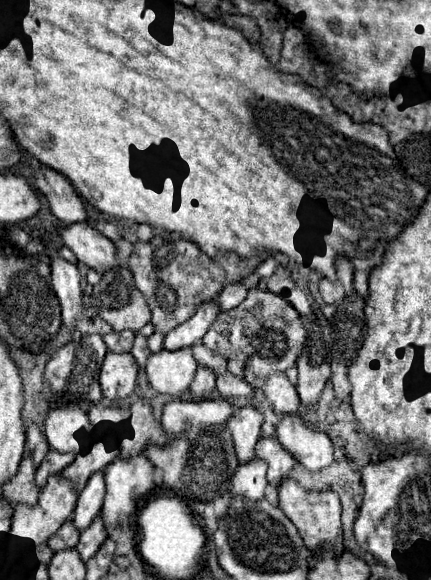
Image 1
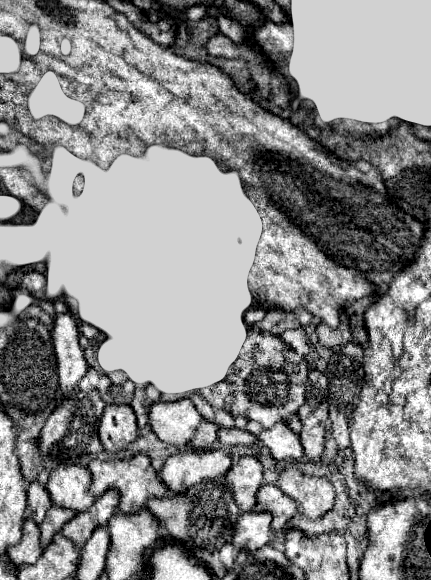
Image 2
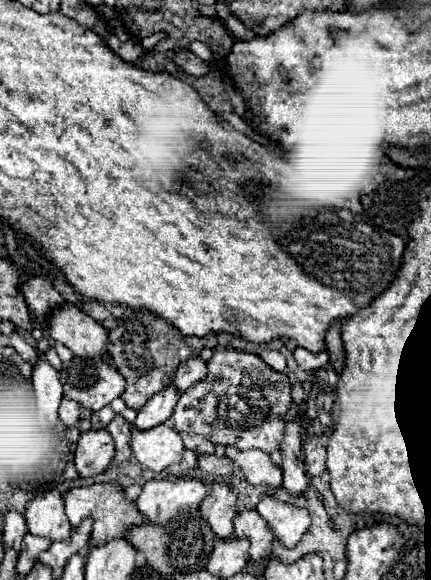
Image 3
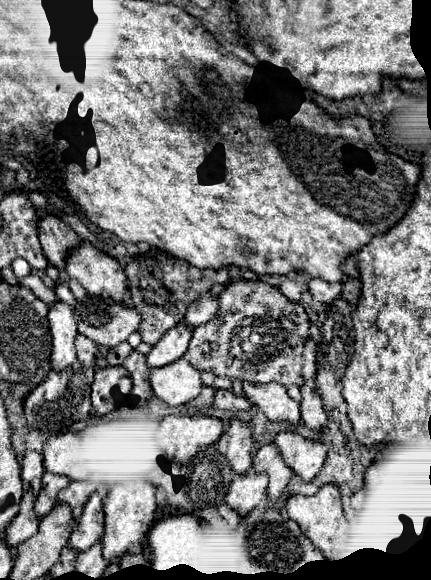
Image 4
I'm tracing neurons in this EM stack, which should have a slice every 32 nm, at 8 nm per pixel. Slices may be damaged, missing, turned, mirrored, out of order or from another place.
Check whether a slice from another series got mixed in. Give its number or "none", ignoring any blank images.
none

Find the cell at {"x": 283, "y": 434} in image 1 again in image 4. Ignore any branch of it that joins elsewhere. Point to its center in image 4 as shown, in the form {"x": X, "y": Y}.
{"x": 306, "y": 459}

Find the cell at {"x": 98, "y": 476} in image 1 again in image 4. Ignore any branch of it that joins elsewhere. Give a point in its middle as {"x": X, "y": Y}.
{"x": 88, "y": 531}

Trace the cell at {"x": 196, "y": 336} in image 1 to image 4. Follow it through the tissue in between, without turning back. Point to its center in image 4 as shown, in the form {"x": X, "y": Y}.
{"x": 174, "y": 345}

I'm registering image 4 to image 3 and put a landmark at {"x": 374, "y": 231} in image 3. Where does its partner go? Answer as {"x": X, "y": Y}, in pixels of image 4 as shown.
{"x": 385, "y": 159}

